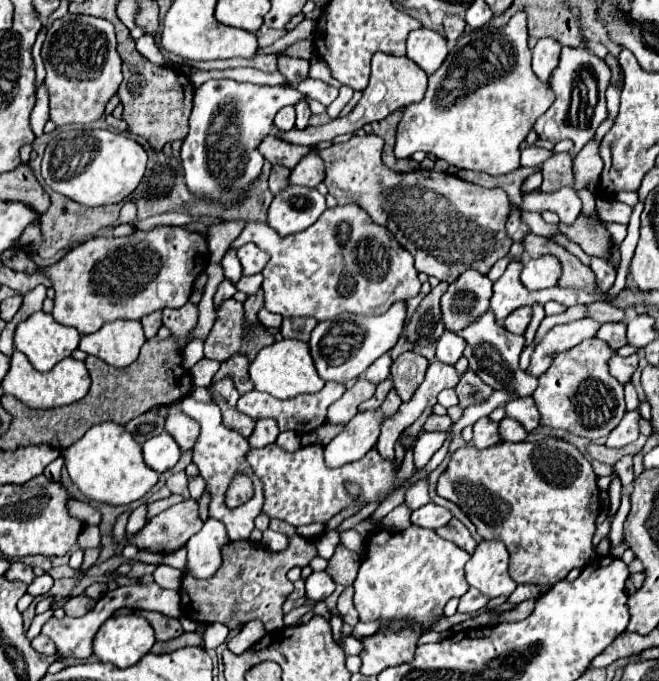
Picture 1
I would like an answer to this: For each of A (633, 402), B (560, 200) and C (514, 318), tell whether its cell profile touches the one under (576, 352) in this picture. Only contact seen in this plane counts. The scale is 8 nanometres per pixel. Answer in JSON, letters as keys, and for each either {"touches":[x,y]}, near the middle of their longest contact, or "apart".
{"A":{"touches":[624,398]},"B":"apart","C":"apart"}

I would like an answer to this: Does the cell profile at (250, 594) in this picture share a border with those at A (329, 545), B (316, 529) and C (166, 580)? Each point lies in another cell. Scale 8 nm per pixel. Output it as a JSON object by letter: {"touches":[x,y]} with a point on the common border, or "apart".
{"A":{"touches":[316,547]},"B":{"touches":[304,537]},"C":{"touches":[181,582]}}

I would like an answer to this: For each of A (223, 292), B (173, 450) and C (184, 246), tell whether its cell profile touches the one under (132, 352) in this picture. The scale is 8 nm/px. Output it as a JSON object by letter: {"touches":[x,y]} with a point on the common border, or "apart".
{"A":"apart","B":"apart","C":{"touches":[108,322]}}

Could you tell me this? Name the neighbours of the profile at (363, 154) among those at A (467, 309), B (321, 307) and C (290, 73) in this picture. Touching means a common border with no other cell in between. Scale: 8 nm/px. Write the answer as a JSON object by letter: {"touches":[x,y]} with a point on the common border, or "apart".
{"A":{"touches":[468,269]},"B":{"touches":[387,230]},"C":"apart"}

